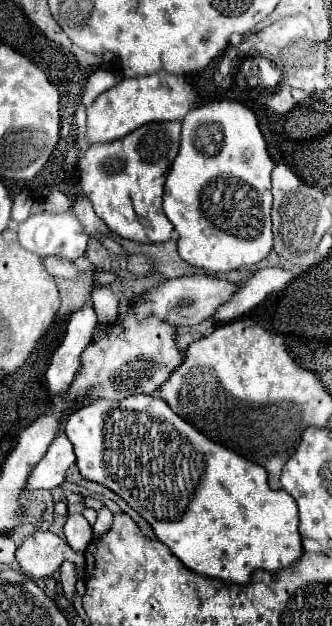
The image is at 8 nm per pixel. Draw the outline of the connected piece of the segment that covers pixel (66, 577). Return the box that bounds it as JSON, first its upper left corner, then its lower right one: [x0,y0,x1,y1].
[59,561,77,599]

